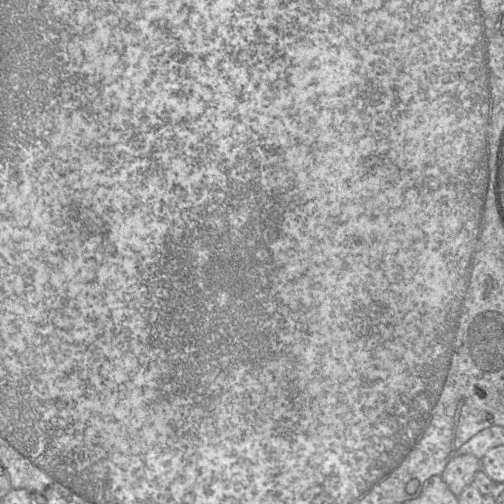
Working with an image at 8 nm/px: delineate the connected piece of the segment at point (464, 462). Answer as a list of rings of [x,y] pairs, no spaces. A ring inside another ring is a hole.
[[[461,454],[448,462],[441,476],[451,492],[459,497],[462,491],[473,483],[480,469],[481,460],[472,454]]]

